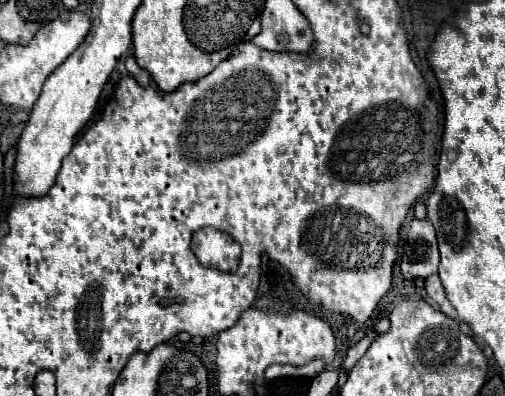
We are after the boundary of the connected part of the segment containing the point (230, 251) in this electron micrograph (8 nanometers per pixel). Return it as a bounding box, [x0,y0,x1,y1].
[192,227,240,273]

